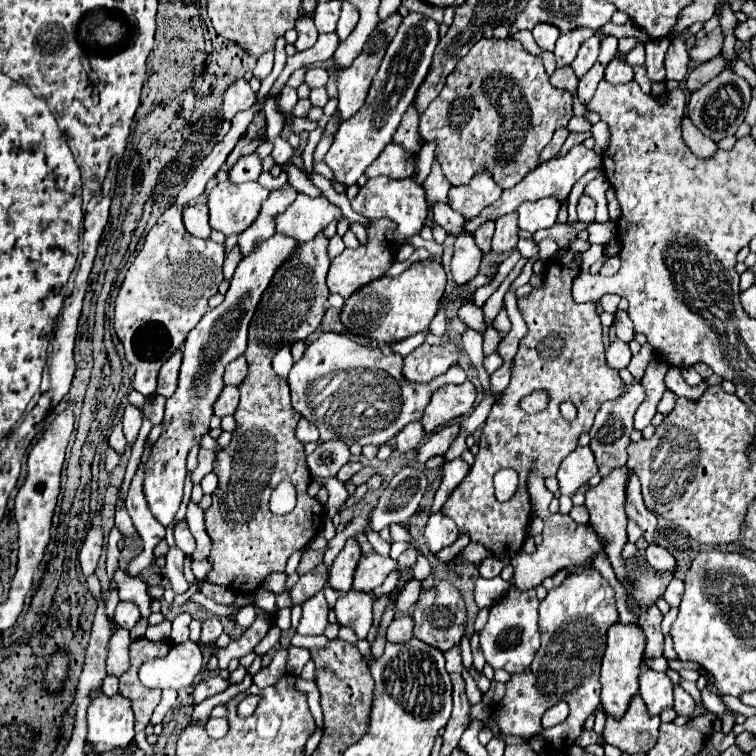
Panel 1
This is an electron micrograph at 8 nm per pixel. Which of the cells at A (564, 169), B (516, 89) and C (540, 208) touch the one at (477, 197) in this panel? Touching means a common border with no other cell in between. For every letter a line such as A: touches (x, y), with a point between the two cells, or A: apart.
A: touches (486, 207)
B: touches (478, 172)
C: apart

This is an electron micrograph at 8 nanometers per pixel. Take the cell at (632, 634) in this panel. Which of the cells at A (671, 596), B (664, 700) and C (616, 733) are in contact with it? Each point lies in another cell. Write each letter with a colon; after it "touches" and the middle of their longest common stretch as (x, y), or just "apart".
A: apart
B: touches (637, 679)
C: touches (626, 709)

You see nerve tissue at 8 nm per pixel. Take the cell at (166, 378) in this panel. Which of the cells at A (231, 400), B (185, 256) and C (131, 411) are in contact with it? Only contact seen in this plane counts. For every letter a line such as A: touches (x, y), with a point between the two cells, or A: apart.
A: apart
B: touches (160, 368)
C: apart

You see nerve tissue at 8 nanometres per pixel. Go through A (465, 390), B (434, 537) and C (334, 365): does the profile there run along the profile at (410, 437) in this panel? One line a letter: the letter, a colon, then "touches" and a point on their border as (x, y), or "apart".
A: touches (422, 428)
B: apart
C: touches (404, 427)

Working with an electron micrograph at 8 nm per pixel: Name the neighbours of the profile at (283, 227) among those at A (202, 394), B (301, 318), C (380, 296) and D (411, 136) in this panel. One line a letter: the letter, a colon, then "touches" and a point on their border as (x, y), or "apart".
A: touches (288, 236)
B: touches (312, 238)
C: apart
D: apart

